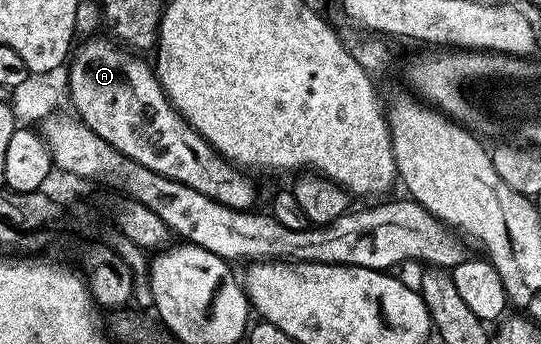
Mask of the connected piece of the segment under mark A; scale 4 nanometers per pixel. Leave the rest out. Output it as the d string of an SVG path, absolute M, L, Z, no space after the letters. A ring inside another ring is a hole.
M86 38L76 48L68 68L68 102L73 105L76 118L131 161L171 181L179 181L231 209L250 210L257 199L257 191L249 180L252 178L242 168L228 163L171 106L157 80L156 70L141 60L144 58L122 49L108 38L99 38Z

